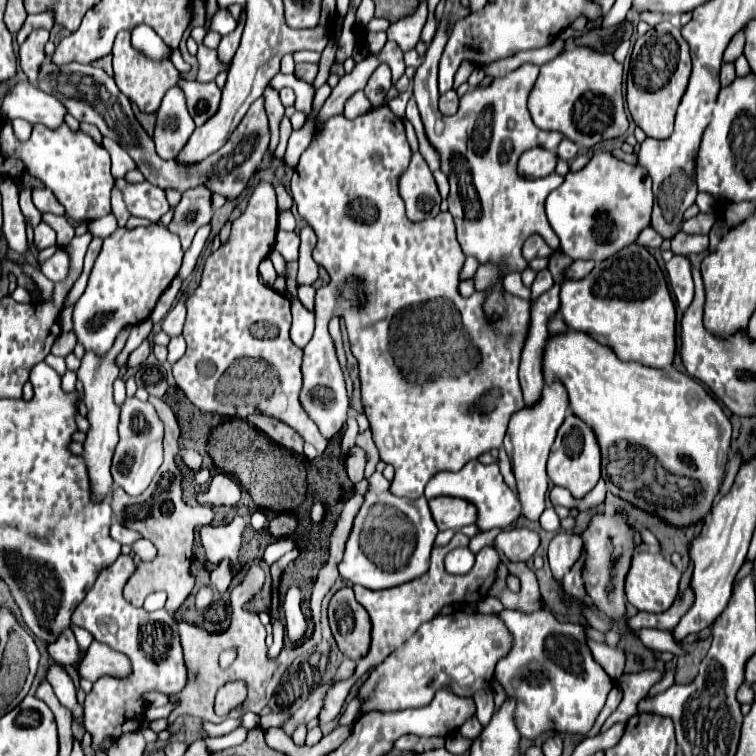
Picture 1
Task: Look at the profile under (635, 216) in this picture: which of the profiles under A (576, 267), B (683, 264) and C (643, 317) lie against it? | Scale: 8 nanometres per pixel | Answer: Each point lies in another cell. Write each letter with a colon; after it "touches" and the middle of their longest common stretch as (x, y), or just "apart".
A: touches (585, 259)
B: apart
C: touches (617, 252)

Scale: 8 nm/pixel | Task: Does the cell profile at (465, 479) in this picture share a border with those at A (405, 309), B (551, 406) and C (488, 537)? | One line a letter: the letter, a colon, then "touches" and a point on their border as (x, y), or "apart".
A: touches (447, 470)
B: touches (519, 502)
C: touches (490, 529)

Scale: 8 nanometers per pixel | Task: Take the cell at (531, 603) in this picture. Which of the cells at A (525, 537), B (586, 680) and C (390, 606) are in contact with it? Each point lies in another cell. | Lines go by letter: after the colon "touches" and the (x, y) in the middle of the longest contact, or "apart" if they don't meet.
A: touches (507, 557)
B: touches (524, 611)
C: touches (498, 555)

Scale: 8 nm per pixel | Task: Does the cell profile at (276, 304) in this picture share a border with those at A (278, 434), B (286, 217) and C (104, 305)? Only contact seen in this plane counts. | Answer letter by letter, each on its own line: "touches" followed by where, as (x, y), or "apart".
A: touches (283, 423)
B: touches (277, 219)
C: apart

